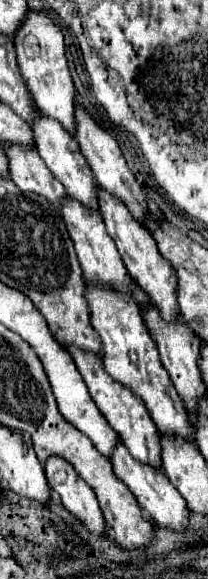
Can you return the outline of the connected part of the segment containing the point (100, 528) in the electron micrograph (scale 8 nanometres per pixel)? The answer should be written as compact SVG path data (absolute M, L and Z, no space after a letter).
M50 457L44 465L44 473L48 485L60 495L64 507L74 513L92 533L104 535L106 523L98 507L96 493L90 491L90 485L86 485L80 475L76 475L72 465L62 457Z

